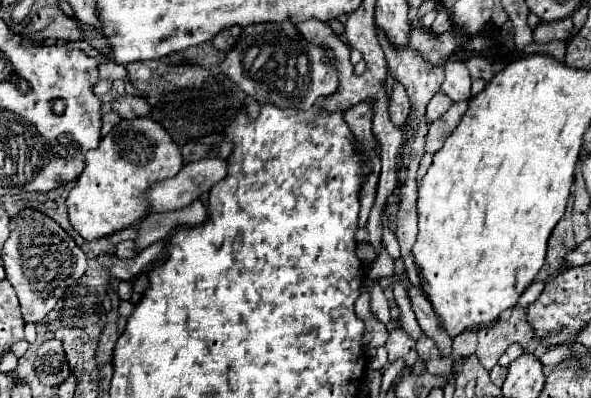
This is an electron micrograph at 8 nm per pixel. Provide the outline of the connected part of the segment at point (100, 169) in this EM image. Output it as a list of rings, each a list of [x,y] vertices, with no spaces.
[[[150,116],[120,120],[112,132],[100,140],[98,148],[88,150],[86,154],[84,170],[66,198],[70,224],[86,240],[110,236],[116,230],[132,226],[148,212],[142,194],[150,184],[176,176],[180,168],[180,148],[158,122]]]

